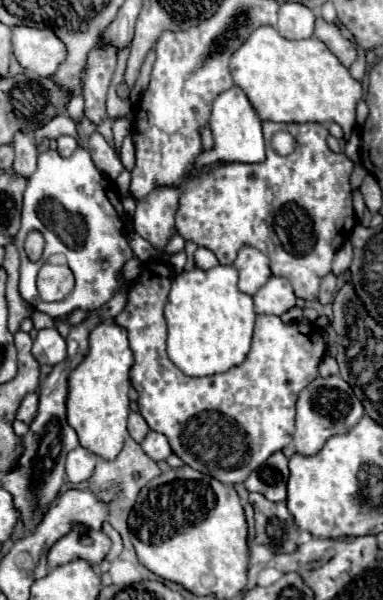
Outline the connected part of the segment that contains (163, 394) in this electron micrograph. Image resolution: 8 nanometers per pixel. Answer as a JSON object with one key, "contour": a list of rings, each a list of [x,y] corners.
{"contour":[[[147,262],[127,292],[127,306],[113,320],[127,330],[135,354],[129,378],[139,394],[139,412],[151,430],[169,440],[171,450],[187,466],[223,484],[241,484],[273,452],[291,442],[297,396],[319,376],[317,366],[327,348],[323,330],[307,320],[283,324],[279,316],[259,314],[245,362],[215,376],[185,376],[165,352],[163,306],[173,278],[165,262]]]}

